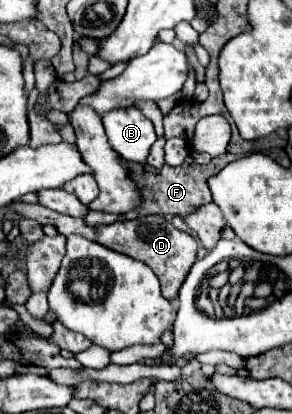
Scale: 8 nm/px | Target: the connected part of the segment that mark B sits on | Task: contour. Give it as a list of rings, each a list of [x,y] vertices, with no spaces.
[[[119,107],[103,115],[103,125],[111,147],[119,157],[135,163],[145,163],[151,145],[155,143],[153,123],[137,107]]]

